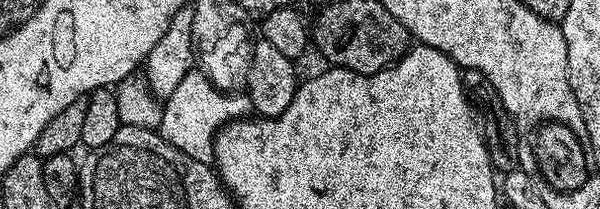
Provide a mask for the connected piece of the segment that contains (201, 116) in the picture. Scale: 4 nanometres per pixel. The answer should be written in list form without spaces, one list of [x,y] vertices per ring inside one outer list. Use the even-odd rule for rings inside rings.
[[[193,68],[163,101],[158,133],[184,155],[200,163],[210,164],[213,161],[213,144],[217,131],[228,122],[247,117],[251,110],[251,102],[245,93],[221,92],[212,85],[203,71]]]

